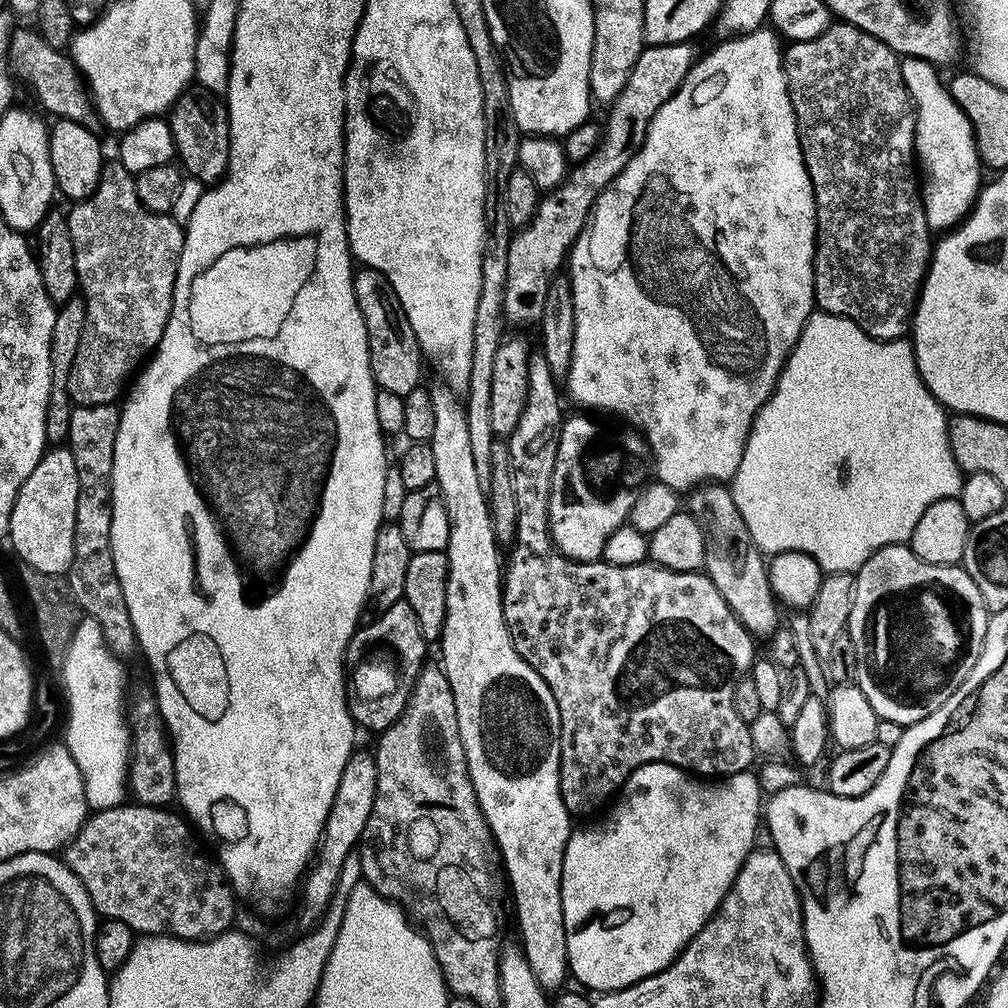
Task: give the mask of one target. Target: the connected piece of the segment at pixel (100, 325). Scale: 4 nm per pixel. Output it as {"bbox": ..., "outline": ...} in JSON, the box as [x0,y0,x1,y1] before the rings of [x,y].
{"bbox":[66,162,184,408],"outline":[[[118,162],[105,163],[94,194],[75,201],[71,207],[66,215],[70,238],[74,241],[74,266],[80,283],[78,292],[84,297],[86,306],[86,330],[82,334],[82,346],[78,346],[78,354],[74,354],[68,396],[73,405],[85,408],[119,401],[125,391],[124,379],[128,375],[131,377],[160,345],[172,313],[178,262],[184,249],[184,228],[171,214],[157,214],[142,206],[135,175]]]}

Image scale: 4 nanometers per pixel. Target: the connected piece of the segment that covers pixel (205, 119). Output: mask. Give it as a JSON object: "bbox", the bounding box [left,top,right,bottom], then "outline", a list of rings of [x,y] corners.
{"bbox":[166,94,230,186],"outline":[[[185,94],[176,99],[166,119],[174,134],[178,164],[191,179],[205,186],[215,186],[228,173],[230,162],[230,126],[223,103],[212,105],[207,95]]]}

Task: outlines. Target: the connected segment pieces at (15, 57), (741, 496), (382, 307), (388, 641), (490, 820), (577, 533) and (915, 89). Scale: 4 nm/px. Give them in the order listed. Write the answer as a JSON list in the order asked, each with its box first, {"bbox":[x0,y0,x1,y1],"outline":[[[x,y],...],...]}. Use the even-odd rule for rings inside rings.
[{"bbox":[8,27,98,129],"outline":[[[15,27],[9,35],[8,62],[10,72],[17,81],[32,87],[36,100],[45,108],[43,111],[56,120],[78,122],[95,129],[98,124],[96,106],[71,55],[46,44],[35,29]]]},{"bbox":[730,310,962,573],"outline":[[[819,310],[813,311],[812,315],[808,317],[798,342],[792,348],[788,360],[784,363],[784,369],[780,371],[780,377],[775,390],[772,391],[772,396],[761,408],[760,415],[752,424],[742,454],[742,462],[738,462],[738,470],[732,475],[730,481],[732,497],[738,506],[738,511],[746,516],[746,530],[750,530],[750,538],[754,538],[758,550],[763,552],[765,557],[777,556],[780,551],[805,552],[807,556],[818,562],[818,566],[825,573],[855,573],[856,569],[861,568],[866,562],[866,558],[873,556],[882,546],[911,541],[914,526],[918,526],[918,518],[922,518],[926,506],[939,500],[951,500],[960,495],[962,473],[956,464],[952,447],[948,441],[949,423],[945,409],[922,382],[916,365],[916,354],[907,339],[875,340],[873,336],[866,334],[845,316],[835,316]],[[755,516],[780,516],[776,520],[777,526],[780,527],[780,545],[776,545],[775,530],[764,528],[763,522],[755,520]]]},{"bbox":[352,266,425,397],"outline":[[[363,266],[355,269],[352,285],[358,310],[362,310],[362,318],[366,322],[370,370],[377,389],[402,397],[410,394],[410,390],[421,387],[420,375],[424,372],[425,361],[422,359],[418,338],[414,334],[414,326],[410,326],[404,319],[404,311],[400,309],[394,286],[390,286],[386,274]]]},{"bbox":[346,599,426,734],"outline":[[[404,599],[394,602],[394,606],[383,609],[379,615],[377,620],[370,621],[368,625],[365,623],[357,627],[351,642],[348,643],[346,653],[346,680],[350,685],[348,710],[361,729],[369,728],[373,734],[384,732],[404,713],[414,682],[426,663],[426,657],[424,657],[426,641],[422,634],[422,626],[418,626],[418,618],[410,602]]]},{"bbox":[430,386,574,990],"outline":[[[441,386],[441,388],[433,387],[431,389],[432,393],[432,401],[434,402],[434,434],[432,435],[432,439],[430,441],[432,449],[434,450],[434,459],[435,459],[435,469],[434,474],[436,475],[436,483],[435,487],[440,490],[440,499],[444,502],[444,509],[446,510],[446,514],[448,515],[448,520],[450,522],[450,538],[448,539],[448,547],[446,549],[448,553],[448,586],[446,590],[446,606],[448,609],[446,610],[446,618],[444,619],[444,631],[438,641],[438,647],[440,647],[440,652],[444,655],[444,660],[442,659],[442,667],[444,673],[446,674],[446,678],[450,682],[450,690],[454,694],[454,706],[458,710],[458,734],[462,738],[462,746],[464,747],[464,753],[466,754],[466,762],[468,763],[468,773],[470,774],[470,778],[472,779],[472,785],[474,786],[474,790],[476,791],[476,797],[478,798],[478,802],[480,803],[480,809],[484,812],[484,817],[486,818],[486,822],[488,823],[488,829],[492,831],[492,835],[494,837],[495,843],[498,845],[499,855],[502,857],[502,864],[508,867],[508,880],[506,876],[506,884],[512,887],[512,892],[516,895],[516,914],[519,917],[518,920],[518,928],[520,930],[520,938],[519,941],[523,944],[529,944],[529,947],[525,947],[523,949],[525,956],[529,960],[530,968],[532,968],[534,972],[534,976],[536,976],[538,982],[545,990],[552,990],[552,988],[556,988],[555,990],[560,990],[565,987],[564,979],[569,979],[570,969],[568,967],[568,951],[566,950],[566,926],[565,919],[562,918],[562,862],[564,861],[564,847],[568,845],[568,837],[572,835],[574,831],[574,825],[571,824],[573,821],[570,819],[570,813],[566,810],[566,806],[562,802],[562,798],[560,797],[560,715],[558,714],[558,702],[554,698],[554,694],[550,690],[550,686],[546,686],[546,682],[532,669],[529,664],[524,661],[522,657],[518,654],[518,650],[514,646],[514,642],[512,641],[512,636],[508,633],[508,627],[506,626],[506,622],[504,621],[504,601],[502,599],[502,556],[500,560],[500,551],[502,551],[501,545],[498,543],[496,539],[496,535],[494,534],[494,526],[492,525],[492,515],[490,514],[490,510],[488,509],[488,493],[486,489],[482,486],[482,482],[478,482],[478,466],[474,466],[474,453],[470,451],[470,430],[466,426],[466,418],[465,418],[465,405],[463,403],[460,404],[456,401],[457,393],[453,391],[453,389],[447,386]]]},{"bbox":[548,415,650,560],"outline":[[[591,415],[572,416],[563,421],[560,425],[560,441],[558,442],[558,458],[554,462],[554,474],[552,475],[552,489],[550,490],[550,506],[548,507],[548,529],[552,531],[552,541],[556,543],[556,549],[563,555],[569,556],[572,560],[599,560],[603,557],[604,547],[608,545],[610,534],[618,530],[623,524],[629,523],[629,516],[636,500],[643,491],[646,481],[650,476],[650,460],[648,441],[635,430],[627,430],[621,436],[611,436],[604,432],[604,428],[596,420],[591,420]]]},{"bbox":[900,56,982,230],"outline":[[[913,56],[903,57],[900,61],[902,70],[902,82],[906,82],[906,90],[912,99],[912,105],[916,108],[916,151],[914,153],[919,171],[922,173],[922,195],[924,198],[924,213],[928,219],[929,229],[951,230],[972,211],[976,197],[980,195],[982,179],[982,165],[980,155],[976,149],[976,139],[970,126],[970,118],[954,102],[954,98],[948,92],[948,85],[938,73],[937,65],[926,62],[922,58]]]}]

